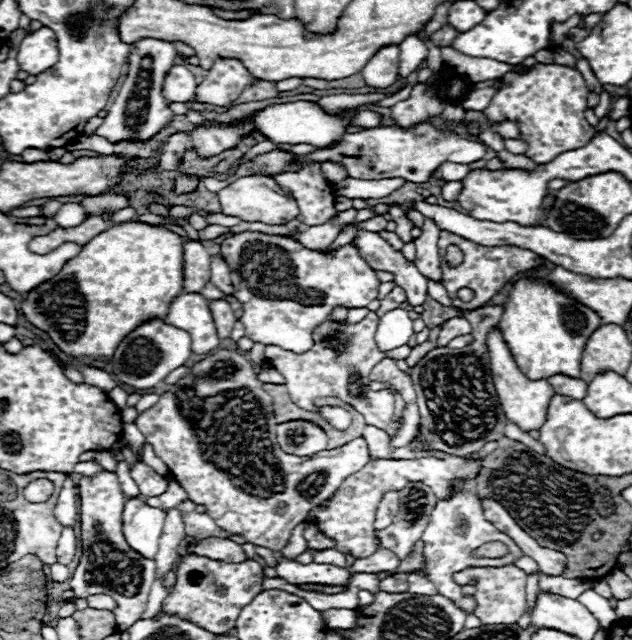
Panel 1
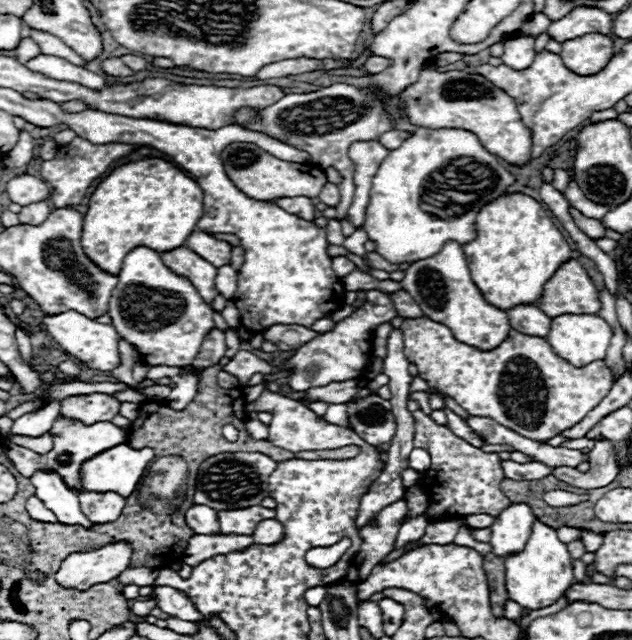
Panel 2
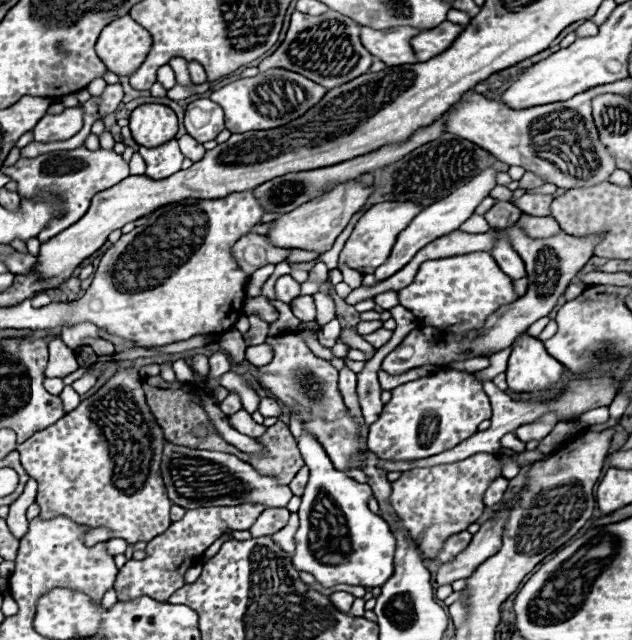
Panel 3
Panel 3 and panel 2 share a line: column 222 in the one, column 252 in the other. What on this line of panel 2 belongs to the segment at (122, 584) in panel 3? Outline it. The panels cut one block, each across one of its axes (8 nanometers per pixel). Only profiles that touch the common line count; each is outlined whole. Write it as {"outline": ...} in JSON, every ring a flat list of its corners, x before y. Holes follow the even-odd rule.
{"outline":[[242,508,242,510,224,510,220,516,220,534,252,534,260,520,276,518,274,508]]}

